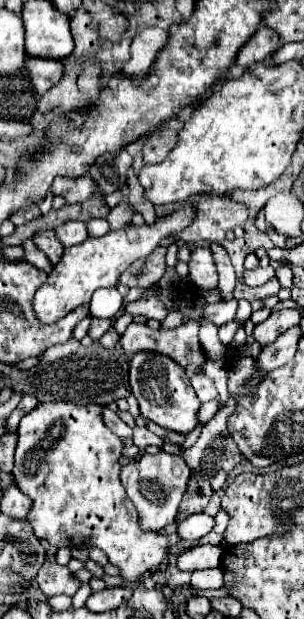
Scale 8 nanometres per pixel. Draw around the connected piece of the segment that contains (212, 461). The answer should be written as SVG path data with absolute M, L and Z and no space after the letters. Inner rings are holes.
M227 399L227 405L217 413L209 423L203 425L203 431L193 447L189 447L183 457L191 469L199 469L205 477L211 477L215 471L231 471L239 461L241 453L235 447L227 431L227 415L235 409L235 401Z

